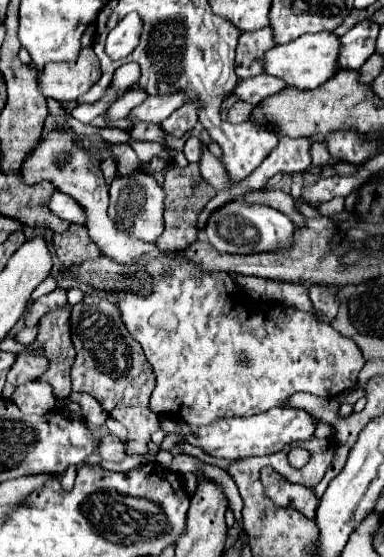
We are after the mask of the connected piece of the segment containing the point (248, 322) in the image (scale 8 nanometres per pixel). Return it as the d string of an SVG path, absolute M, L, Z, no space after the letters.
M49 133L37 147L37 153L27 157L23 165L23 179L31 185L47 179L55 185L55 189L79 201L87 211L85 227L89 237L99 245L101 253L121 263L141 263L149 275L153 275L153 293L149 297L119 293L119 311L131 337L141 343L157 377L157 385L151 395L151 409L155 413L167 413L173 419L181 415L187 423L205 427L207 423L213 423L221 417L247 417L271 407L285 407L287 399L297 391L307 391L319 397L337 397L343 393L343 389L357 387L357 375L365 365L365 357L349 337L337 333L331 325L315 321L311 313L299 311L295 307L251 301L243 289L231 281L229 273L201 271L187 259L169 257L167 253L163 257L155 243L145 243L119 231L117 225L107 217L109 187L103 181L99 163L101 159L79 149L71 135Z

